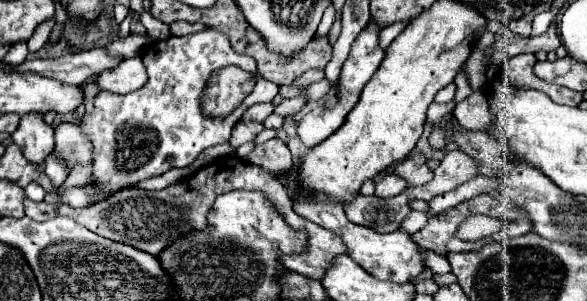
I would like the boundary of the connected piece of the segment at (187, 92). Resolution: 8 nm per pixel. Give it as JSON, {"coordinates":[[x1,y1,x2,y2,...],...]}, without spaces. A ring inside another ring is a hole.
{"coordinates":[[216,28,152,42,144,48,142,60,148,70,148,84,144,84,144,88,130,94,112,94,104,90,94,98,94,108,82,118,82,132,92,142,90,184,96,188,96,198,90,200,90,204,172,168,190,166,206,148,230,140,230,132,246,108,260,102,272,102,278,96,278,86,256,74,256,60,234,52,228,36],[228,64,254,74,256,86,230,116,206,118,200,106,206,82,214,70]]}

